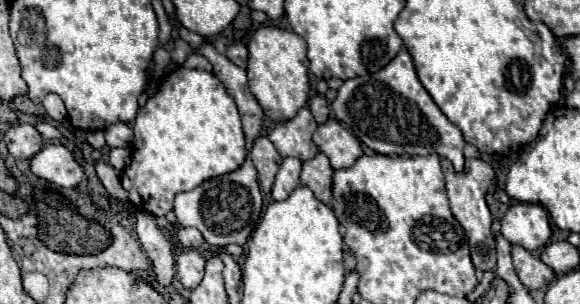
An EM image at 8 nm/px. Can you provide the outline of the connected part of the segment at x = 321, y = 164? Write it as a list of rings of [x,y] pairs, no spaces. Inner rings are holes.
[[[320,152],[316,154],[312,160],[306,160],[302,164],[302,174],[300,174],[300,184],[302,186],[308,186],[314,196],[328,204],[330,202],[330,196],[332,196],[332,166],[328,162],[328,158]]]

